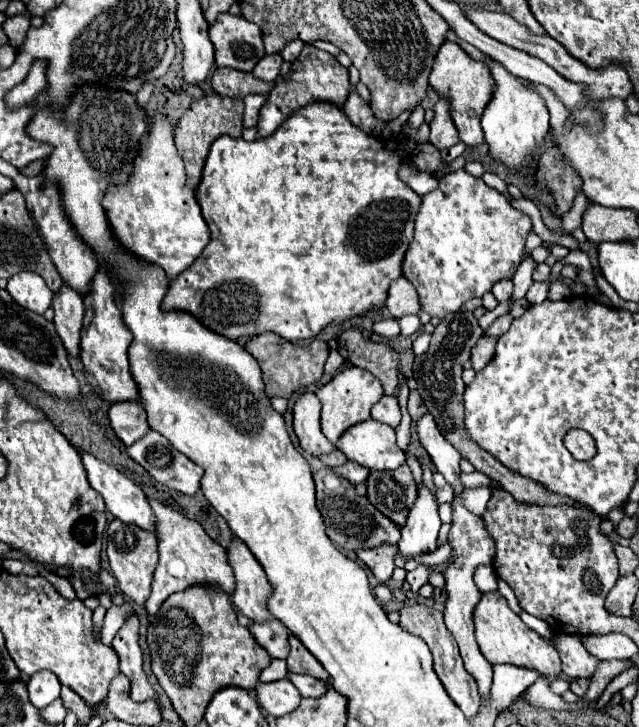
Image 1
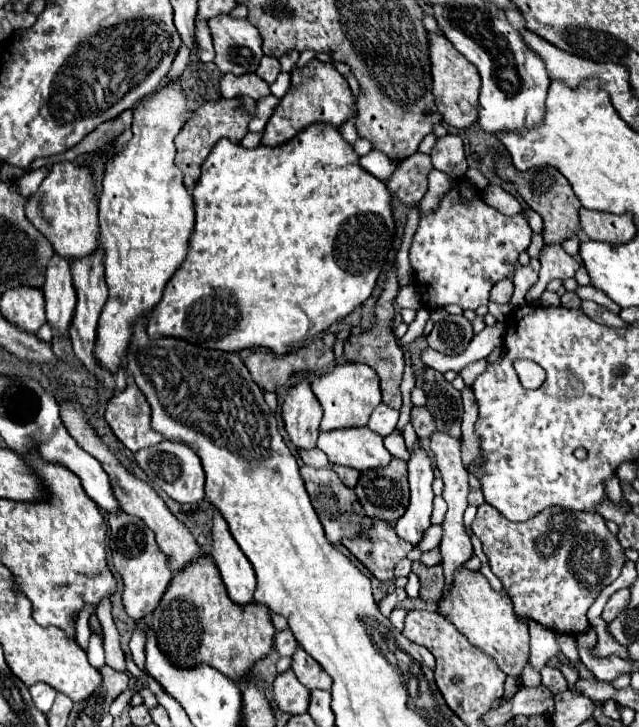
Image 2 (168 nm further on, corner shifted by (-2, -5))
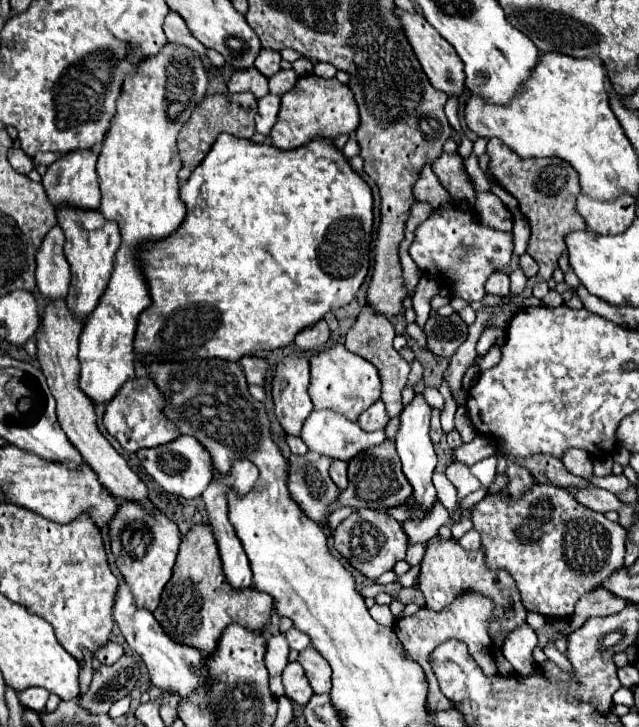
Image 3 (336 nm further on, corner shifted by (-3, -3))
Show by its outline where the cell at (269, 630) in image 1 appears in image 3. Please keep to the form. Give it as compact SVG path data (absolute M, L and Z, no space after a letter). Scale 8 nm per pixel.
M294 627L290 631L286 631L286 639L290 643L290 649L294 649L294 651L304 651L310 645L308 635L298 631L298 629L294 629Z

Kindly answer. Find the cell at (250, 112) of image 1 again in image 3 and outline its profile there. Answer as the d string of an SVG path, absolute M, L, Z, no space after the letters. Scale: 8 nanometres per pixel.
M266 95L258 99L258 117L256 117L256 131L268 135L276 123L276 115L280 111L280 97Z

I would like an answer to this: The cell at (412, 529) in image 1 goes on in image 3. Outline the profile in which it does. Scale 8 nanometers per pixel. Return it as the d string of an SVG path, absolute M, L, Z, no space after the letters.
M416 393L414 399L402 409L400 427L396 431L396 449L402 459L402 469L410 481L410 485L414 487L414 499L420 503L422 509L430 509L436 499L436 489L432 485L432 473L436 467L436 453L434 453L434 447L432 447L432 441L428 435L430 415L432 415L432 407L426 403L422 393Z

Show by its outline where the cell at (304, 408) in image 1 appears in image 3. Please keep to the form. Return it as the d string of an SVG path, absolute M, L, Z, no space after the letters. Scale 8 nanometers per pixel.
M286 355L278 361L272 377L272 399L276 419L288 435L298 435L304 419L312 413L308 395L310 367L308 359L300 355Z

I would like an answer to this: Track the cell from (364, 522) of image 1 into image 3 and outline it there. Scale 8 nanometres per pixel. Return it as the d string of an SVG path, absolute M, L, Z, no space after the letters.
M308 451L306 455L290 455L288 457L288 491L290 491L290 497L316 523L322 517L326 517L328 503L332 503L332 499L336 499L336 495L340 493L334 487L332 479L328 479L328 467L330 465L332 465L332 459L326 455L318 455L316 451Z

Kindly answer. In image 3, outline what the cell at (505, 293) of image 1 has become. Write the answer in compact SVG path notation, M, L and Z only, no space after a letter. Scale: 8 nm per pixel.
M494 271L488 277L488 281L486 281L486 293L506 297L508 291L510 291L510 279L508 279L508 275L502 273L502 271Z

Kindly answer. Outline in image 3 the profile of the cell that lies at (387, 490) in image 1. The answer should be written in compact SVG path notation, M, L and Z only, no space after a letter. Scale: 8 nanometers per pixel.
M386 439L378 447L368 447L348 461L348 487L340 491L338 499L332 505L328 505L328 511L332 513L334 509L340 507L352 507L352 509L368 507L382 511L404 503L404 499L408 499L410 495L412 495L412 487L406 475L402 473L402 465L400 465L400 457L396 455L394 441Z

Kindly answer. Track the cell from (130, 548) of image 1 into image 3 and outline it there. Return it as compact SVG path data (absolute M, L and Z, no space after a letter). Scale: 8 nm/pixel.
M124 501L110 523L110 551L116 555L116 567L132 589L136 605L156 611L164 585L172 575L172 567L180 547L180 531L164 511L148 513L138 501Z

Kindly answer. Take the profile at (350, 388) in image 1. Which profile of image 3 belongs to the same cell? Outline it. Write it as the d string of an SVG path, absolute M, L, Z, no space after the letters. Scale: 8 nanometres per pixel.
M342 343L314 353L310 357L310 375L310 397L314 409L332 409L346 415L350 421L356 421L362 411L366 411L374 401L380 399L378 369L370 361L350 353Z

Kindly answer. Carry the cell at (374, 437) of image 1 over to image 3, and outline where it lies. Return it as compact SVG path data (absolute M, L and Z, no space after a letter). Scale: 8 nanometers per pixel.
M328 409L312 411L308 415L300 431L300 439L308 449L342 461L352 459L352 455L364 451L364 447L380 445L376 431L366 433L354 421L348 421L344 415Z

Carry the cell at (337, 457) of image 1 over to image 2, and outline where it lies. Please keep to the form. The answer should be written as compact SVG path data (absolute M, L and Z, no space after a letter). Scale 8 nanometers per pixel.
M309 449L309 451L299 451L299 455L301 455L301 459L303 459L303 463L305 465L309 465L309 467L331 467L331 461L329 461L329 457L327 455L323 455L323 451L319 451L319 449Z

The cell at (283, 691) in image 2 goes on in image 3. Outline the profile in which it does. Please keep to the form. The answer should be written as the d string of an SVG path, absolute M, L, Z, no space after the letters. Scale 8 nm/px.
M288 663L284 673L282 673L282 683L286 689L286 697L290 697L296 705L306 705L310 701L310 697L314 695L306 673L302 669L302 665L296 663Z

